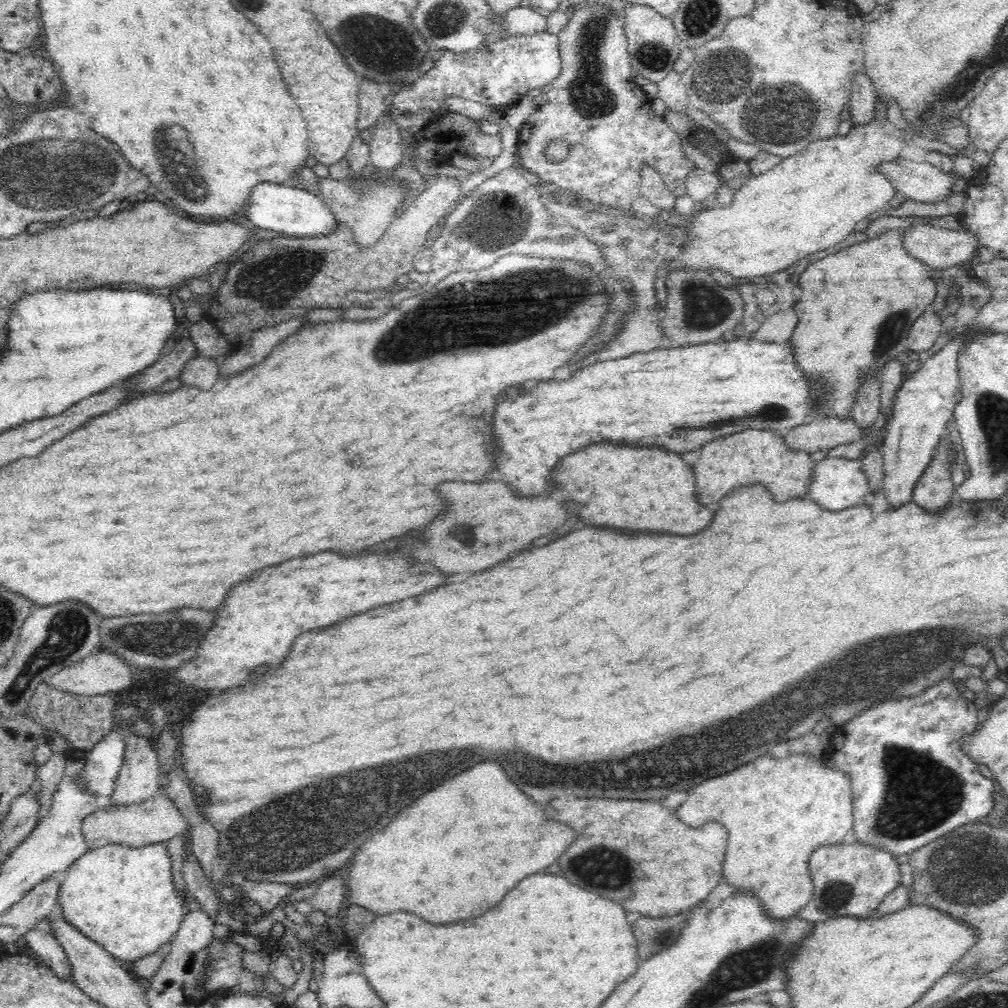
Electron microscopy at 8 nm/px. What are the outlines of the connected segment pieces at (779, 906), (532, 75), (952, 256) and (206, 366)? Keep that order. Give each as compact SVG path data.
M790 754L786 758L772 758L772 756L762 756L746 766L740 766L724 776L716 776L712 780L706 780L706 782L700 783L700 786L692 787L687 791L686 802L682 804L682 808L678 810L678 816L684 824L696 828L696 826L702 826L706 824L708 820L718 820L722 822L730 836L728 836L728 852L726 852L726 862L724 862L724 876L730 880L730 884L734 884L736 888L750 889L752 896L756 896L762 906L763 913L766 915L774 916L774 918L788 918L792 914L798 914L802 910L803 906L813 898L814 883L812 882L812 876L809 870L808 860L812 852L816 848L842 843L844 836L850 832L853 828L853 805L852 805L852 783L849 779L849 775L844 772L839 772L830 766L827 766L825 762L822 762L825 758L812 756L810 754Z
M548 31L503 37L487 47L456 54L441 52L434 66L412 81L402 85L399 93L391 95L389 106L401 116L416 116L424 110L436 115L450 112L446 100L450 96L461 96L468 100L495 107L509 107L528 92L552 84L561 71L561 52L557 34Z
M930 224L904 230L904 247L932 270L966 266L975 258L978 237L968 228L950 230Z
M194 357L186 362L178 377L181 384L209 390L219 378L219 365L214 358Z

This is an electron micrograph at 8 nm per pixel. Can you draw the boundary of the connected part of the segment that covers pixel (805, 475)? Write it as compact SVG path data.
M746 430L704 444L702 456L694 466L696 494L698 500L708 506L724 498L736 486L760 483L768 487L768 491L774 494L774 500L778 502L790 499L792 496L806 496L816 463L812 461L810 453L794 451L786 446L786 439L778 436L776 431Z

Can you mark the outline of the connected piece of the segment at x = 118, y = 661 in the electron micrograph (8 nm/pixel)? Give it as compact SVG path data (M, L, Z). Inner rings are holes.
M97 649L90 656L75 662L73 665L63 668L58 674L46 678L44 683L58 690L70 692L78 695L97 695L107 692L118 692L129 686L132 682L133 674L130 671L130 664L117 654Z

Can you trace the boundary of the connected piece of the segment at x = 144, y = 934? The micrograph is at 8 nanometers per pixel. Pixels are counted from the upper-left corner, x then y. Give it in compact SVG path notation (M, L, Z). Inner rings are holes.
M108 843L95 845L71 864L61 884L58 904L70 925L104 946L116 960L131 965L140 958L154 954L160 947L170 945L184 916L193 907L186 897L187 892L178 890L173 882L172 858L165 843L138 848Z

